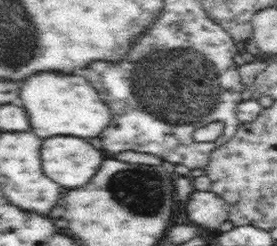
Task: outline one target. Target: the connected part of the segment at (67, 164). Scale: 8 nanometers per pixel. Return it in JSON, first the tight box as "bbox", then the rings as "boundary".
{"bbox":[41,136,104,188],"boundary":[[[76,136],[43,139],[41,163],[46,176],[66,188],[80,188],[90,182],[104,162],[102,150]]]}

